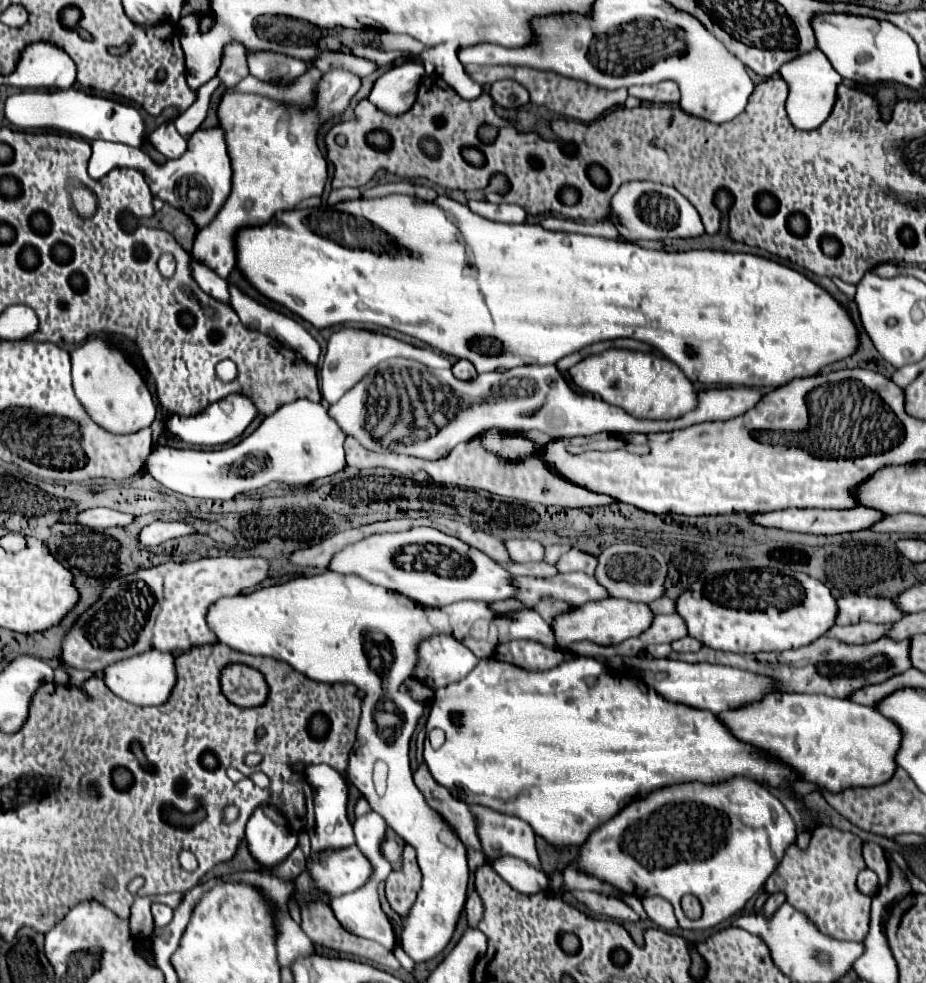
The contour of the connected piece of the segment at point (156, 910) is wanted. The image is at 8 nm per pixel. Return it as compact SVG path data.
M151 903L151 913L153 913L153 919L155 919L157 927L169 925L169 921L173 919L173 909L163 905L163 903Z

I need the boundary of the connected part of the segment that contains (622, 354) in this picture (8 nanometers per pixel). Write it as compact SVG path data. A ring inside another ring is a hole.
M609 349L589 355L569 369L575 385L587 393L597 393L603 401L623 407L633 417L641 419L675 419L691 411L697 403L695 389L683 371L669 359L645 351Z

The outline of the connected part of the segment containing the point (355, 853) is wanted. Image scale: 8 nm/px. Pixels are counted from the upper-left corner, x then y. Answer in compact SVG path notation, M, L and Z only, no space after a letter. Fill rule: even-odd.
M357 845L339 851L311 853L307 869L313 881L325 889L329 897L355 891L373 875L373 865L369 865Z

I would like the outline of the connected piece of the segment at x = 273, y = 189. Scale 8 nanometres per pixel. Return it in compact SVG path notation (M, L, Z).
M331 69L319 79L315 99L307 107L289 107L271 97L253 93L233 91L223 95L217 117L231 157L233 185L217 217L197 233L191 249L193 257L227 279L237 263L237 229L261 227L269 223L273 215L293 209L303 199L321 197L329 175L327 159L317 145L319 129L329 119L341 117L359 89L361 77L345 73L345 69Z

